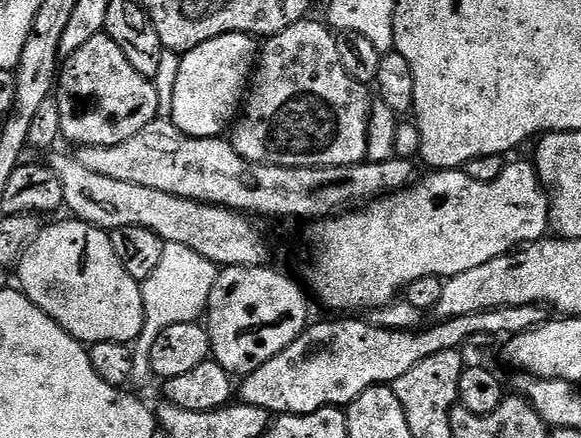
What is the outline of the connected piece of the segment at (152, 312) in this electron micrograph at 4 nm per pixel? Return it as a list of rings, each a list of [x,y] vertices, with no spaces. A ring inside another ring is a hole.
[[[183,258],[177,259],[176,262],[171,262],[171,260],[164,260],[162,264],[154,270],[153,276],[149,276],[141,284],[143,288],[145,324],[143,325],[143,331],[140,332],[137,341],[133,346],[136,371],[150,371],[151,349],[153,348],[153,344],[157,344],[157,336],[161,336],[161,332],[165,332],[165,328],[173,328],[173,324],[185,324],[186,322],[194,322],[204,317],[205,311],[207,309],[207,301],[209,300],[209,292],[215,283],[217,270],[214,265],[204,264],[202,261],[190,261],[191,262],[186,262],[186,260]]]

